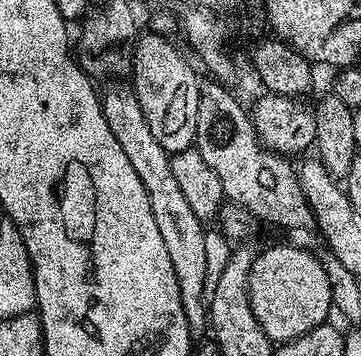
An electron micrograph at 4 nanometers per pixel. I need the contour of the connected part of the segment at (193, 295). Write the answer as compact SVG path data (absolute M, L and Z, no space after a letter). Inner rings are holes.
M110 84L101 95L104 120L108 120L108 128L112 128L112 136L120 140L120 148L124 148L124 156L128 156L128 164L136 168L136 176L140 176L140 184L144 184L144 192L148 192L148 204L152 207L152 217L156 219L156 228L160 228L160 236L164 240L168 257L172 260L172 272L176 272L176 284L180 284L180 304L184 308L184 316L188 320L191 331L198 332L208 322L208 291L206 276L208 263L204 248L204 236L207 227L192 212L188 199L180 193L176 176L172 172L170 155L160 148L160 140L152 136L152 128L148 128L148 120L144 120L144 108L140 108L140 100L134 94L133 85Z

